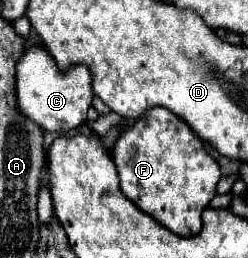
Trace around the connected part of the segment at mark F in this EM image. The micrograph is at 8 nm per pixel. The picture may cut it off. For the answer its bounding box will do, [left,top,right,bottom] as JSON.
[112,107,220,237]

